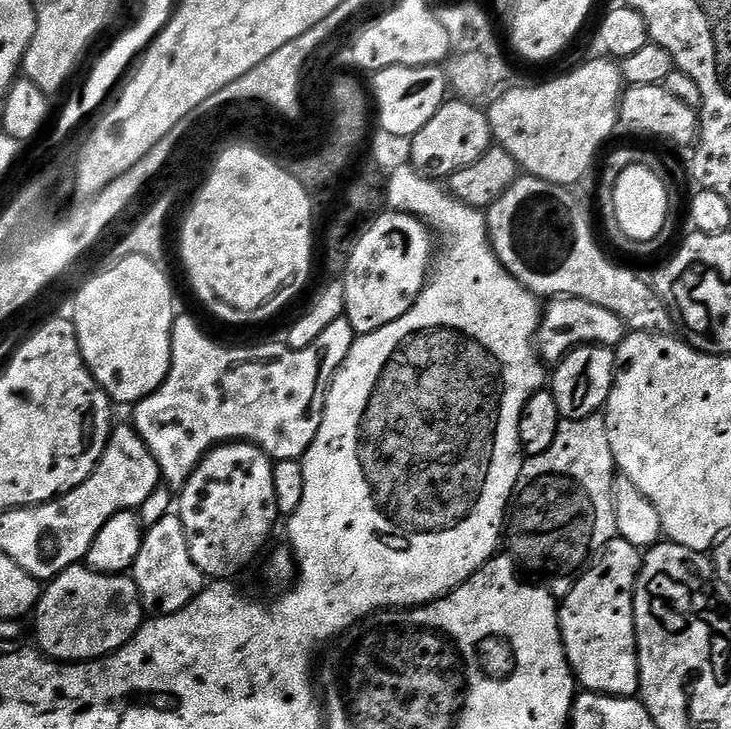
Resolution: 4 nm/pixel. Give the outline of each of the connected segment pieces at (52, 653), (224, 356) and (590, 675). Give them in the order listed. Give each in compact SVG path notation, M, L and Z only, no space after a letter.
M83 563L72 564L47 581L34 613L39 651L57 662L101 660L129 644L145 619L146 609L131 575L102 574Z
M184 314L177 315L172 324L172 365L168 371L168 376L162 382L162 386L158 386L158 390L154 390L146 399L139 400L134 405L133 412L136 413L130 417L137 434L142 438L142 442L146 442L150 454L154 454L154 462L158 462L163 483L172 490L183 488L192 471L200 465L204 456L218 444L230 444L233 442L257 444L267 456L272 457L273 461L300 460L303 458L306 450L310 450L314 438L318 438L318 426L322 426L322 418L326 410L326 398L332 385L332 379L336 376L336 371L342 366L342 362L346 362L357 335L357 332L350 326L350 322L346 318L342 318L338 322L333 322L314 342L310 342L310 346L306 346L306 350L294 350L289 348L287 343L284 342L280 342L280 344L260 344L257 348L227 348L224 344L215 344L196 325L194 317L184 316Z
M619 538L612 540L585 567L559 605L564 649L581 689L625 698L635 697L640 691L634 594L641 559L641 549Z

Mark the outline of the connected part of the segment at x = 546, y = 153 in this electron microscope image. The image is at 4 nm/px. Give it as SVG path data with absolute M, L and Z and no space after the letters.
M603 59L592 60L549 84L536 84L533 88L509 87L491 101L492 109L487 109L486 115L495 143L505 148L527 175L537 176L551 184L576 186L591 170L596 155L598 160L600 147L611 138L612 131L617 131L620 102L626 87L621 65L615 59Z

